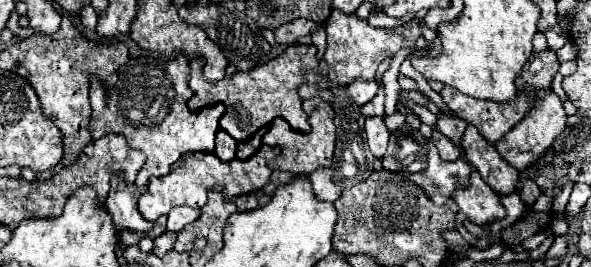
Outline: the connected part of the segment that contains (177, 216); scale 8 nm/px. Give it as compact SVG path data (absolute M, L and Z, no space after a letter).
M173 207L167 213L167 231L181 231L187 223L193 223L199 217L199 209L193 207Z

